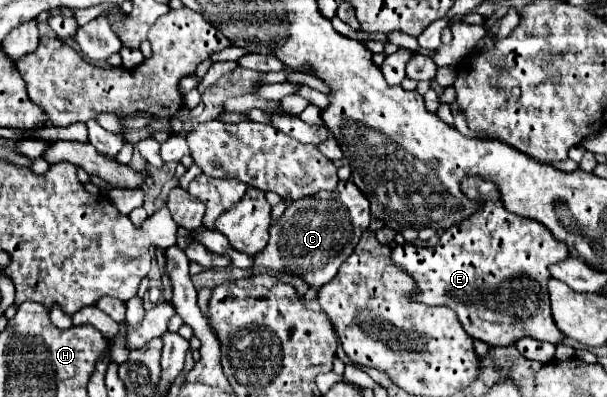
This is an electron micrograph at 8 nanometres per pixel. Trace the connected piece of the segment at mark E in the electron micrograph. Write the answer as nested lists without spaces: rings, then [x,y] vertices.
[[[463,179],[461,190],[470,199],[479,199],[483,202],[483,209],[477,211],[477,215],[471,215],[471,219],[465,219],[455,227],[443,231],[435,247],[421,249],[409,243],[395,245],[391,253],[393,263],[401,265],[415,279],[419,287],[425,287],[425,293],[429,295],[419,293],[417,295],[419,301],[429,305],[451,307],[457,313],[469,337],[491,343],[491,347],[509,345],[521,337],[535,337],[539,341],[549,341],[557,345],[563,335],[557,331],[553,317],[549,315],[547,281],[551,275],[547,267],[569,255],[565,243],[553,239],[553,235],[549,235],[549,229],[545,229],[545,225],[505,211],[494,183],[483,179]]]

